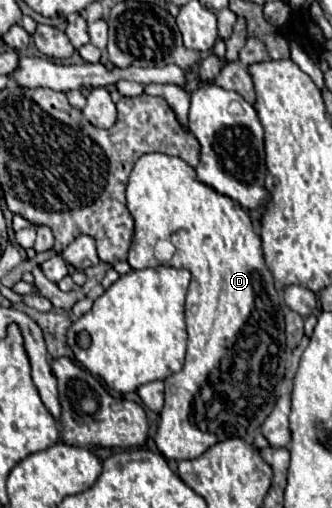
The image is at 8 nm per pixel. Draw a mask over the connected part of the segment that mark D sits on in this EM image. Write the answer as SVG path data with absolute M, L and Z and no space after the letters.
M149 153L149 155L143 155L131 175L129 175L129 185L127 185L127 207L135 219L135 237L133 237L133 243L131 243L131 249L129 249L129 265L133 269L147 269L147 267L157 267L159 261L155 259L153 255L153 247L159 239L169 239L173 245L175 245L175 255L173 259L169 261L171 267L179 267L179 269L187 269L191 271L191 287L189 287L189 293L187 293L187 303L185 303L185 323L187 323L187 333L189 333L189 339L187 339L187 359L185 359L185 365L179 373L171 375L165 379L165 407L161 411L161 419L159 419L159 431L157 431L157 437L155 437L155 443L159 447L159 451L167 457L167 459L175 459L175 461L181 461L181 459L195 459L199 457L201 453L205 453L209 447L213 447L215 443L219 441L225 441L225 439L231 439L231 437L241 437L241 439L247 439L251 441L255 431L263 425L265 417L269 417L269 413L273 411L273 405L275 401L285 393L289 393L289 379L285 379L285 371L287 371L287 365L289 365L289 357L287 357L287 341L285 341L285 317L283 317L283 309L281 309L281 299L279 299L279 291L275 289L273 285L273 275L269 273L267 265L265 265L265 259L263 259L263 251L261 251L261 237L255 235L253 231L253 223L249 219L249 215L235 203L231 201L229 197L225 195L219 195L215 193L211 187L199 183L195 179L195 169L191 165L187 165L183 159L179 157L169 157L169 155L163 155L163 153Z

